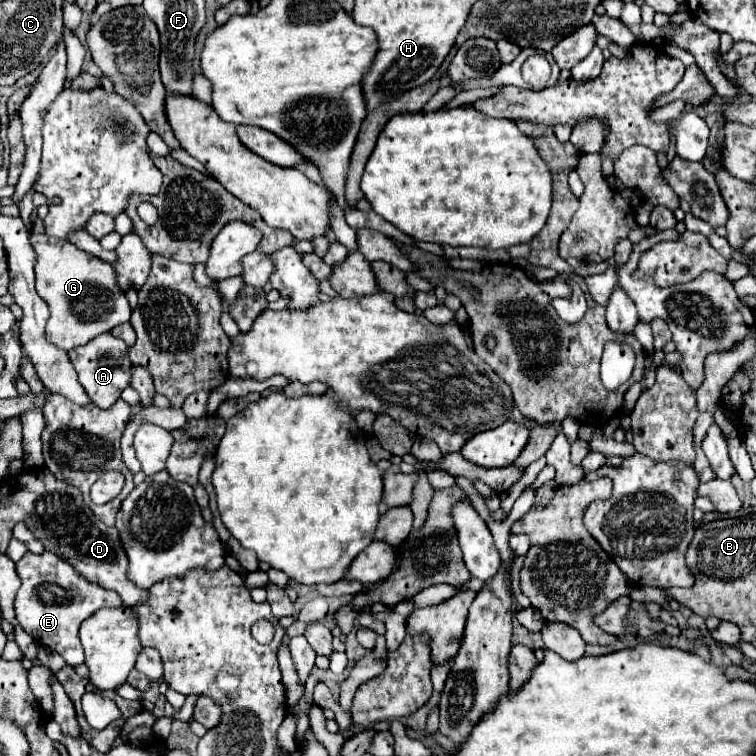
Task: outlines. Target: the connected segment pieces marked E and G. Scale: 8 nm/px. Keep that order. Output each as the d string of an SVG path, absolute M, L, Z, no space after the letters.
M26 552L16 562L16 572L22 580L22 586L14 600L14 612L18 624L40 644L58 652L70 666L84 662L84 650L78 638L78 628L82 620L92 616L104 606L120 606L122 600L116 592L104 590L98 584L86 582L78 576L70 564L58 558L52 552L32 554Z
M32 234L30 242L38 254L36 290L50 306L46 324L46 340L50 344L68 352L130 320L128 300L116 286L116 276L108 262L86 254L68 240L62 242L44 234Z

